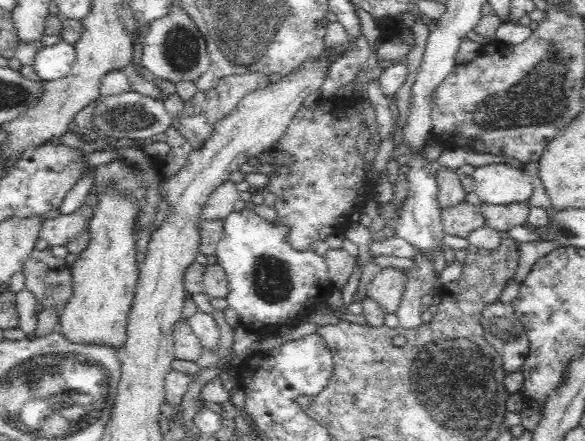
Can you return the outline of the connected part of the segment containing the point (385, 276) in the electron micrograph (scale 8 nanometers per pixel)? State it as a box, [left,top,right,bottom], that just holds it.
[366,267,406,314]

